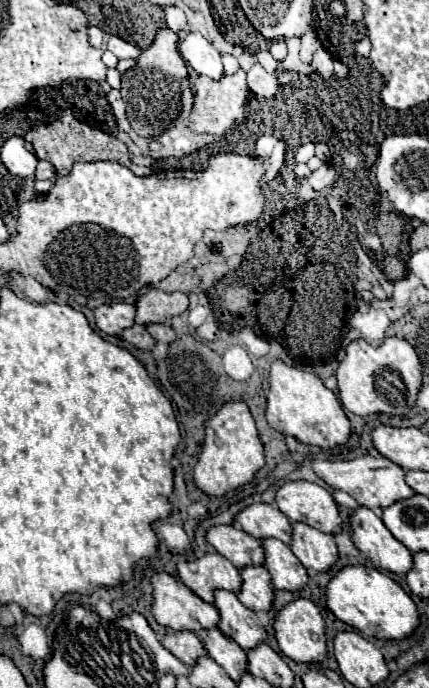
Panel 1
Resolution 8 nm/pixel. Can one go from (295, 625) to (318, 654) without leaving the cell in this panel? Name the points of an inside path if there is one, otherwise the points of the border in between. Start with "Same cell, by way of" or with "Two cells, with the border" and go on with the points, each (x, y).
Same cell, by way of (300, 639), (313, 647)

